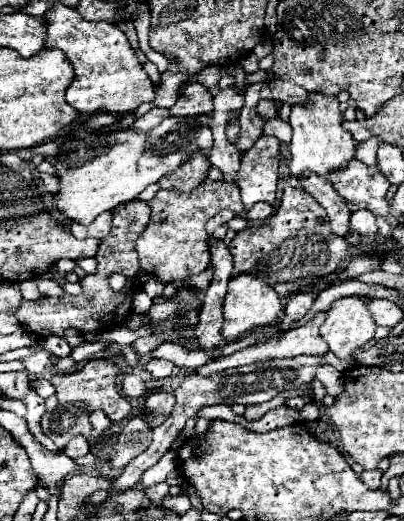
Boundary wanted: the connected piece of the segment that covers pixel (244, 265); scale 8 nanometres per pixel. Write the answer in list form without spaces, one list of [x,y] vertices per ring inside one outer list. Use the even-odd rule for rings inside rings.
[[[288,185],[268,225],[236,233],[230,241],[230,251],[234,255],[234,275],[258,275],[272,285],[280,297],[288,297],[308,287],[314,277],[320,279],[334,273],[348,253],[348,243],[332,233],[326,211],[314,197]]]

